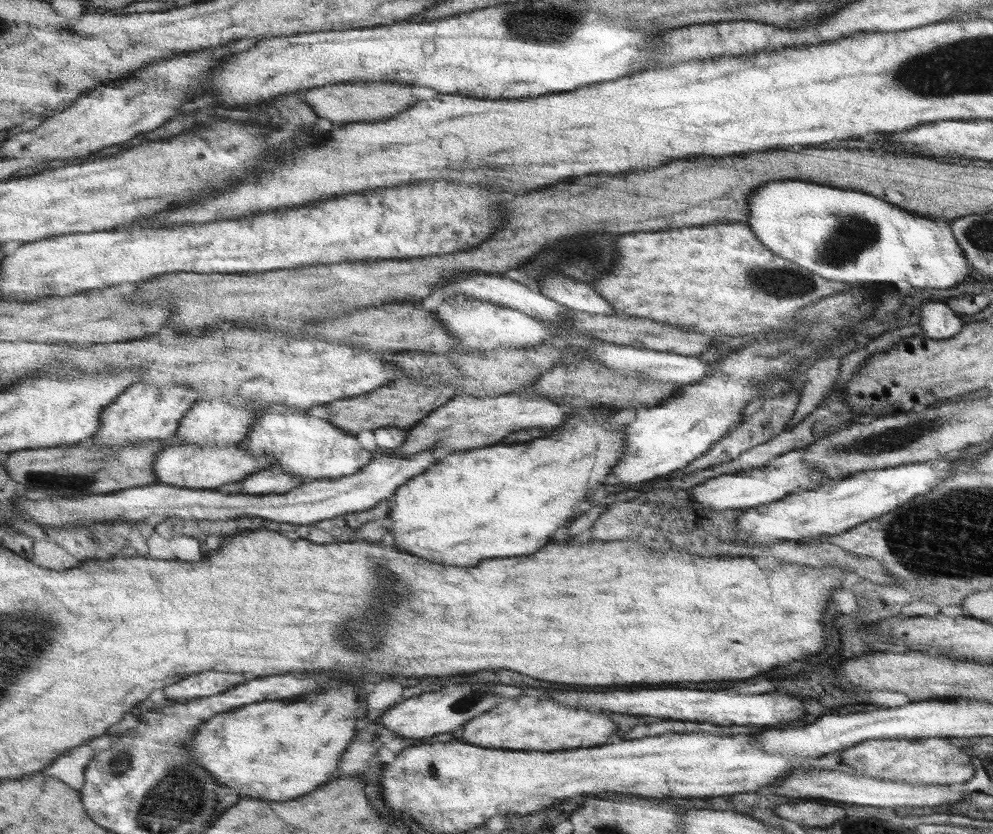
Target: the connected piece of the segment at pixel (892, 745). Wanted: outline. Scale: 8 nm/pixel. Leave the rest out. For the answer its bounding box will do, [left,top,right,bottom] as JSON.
[840,737,974,784]

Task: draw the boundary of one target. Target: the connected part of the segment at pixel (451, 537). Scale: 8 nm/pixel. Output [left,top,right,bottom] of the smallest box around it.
[389,407,623,566]

